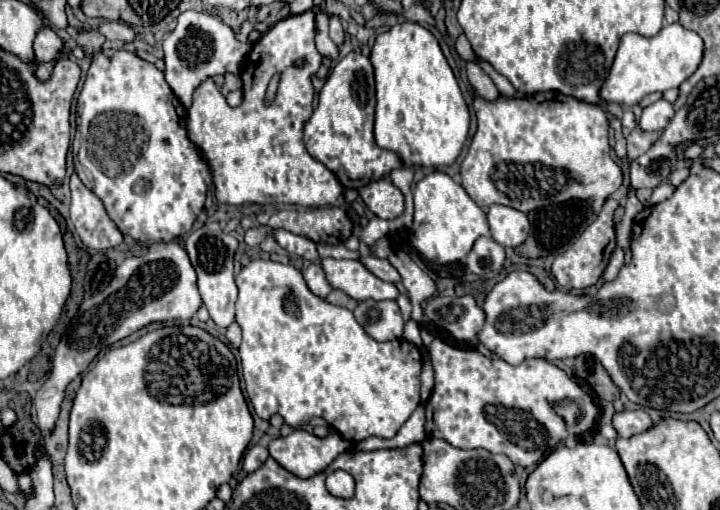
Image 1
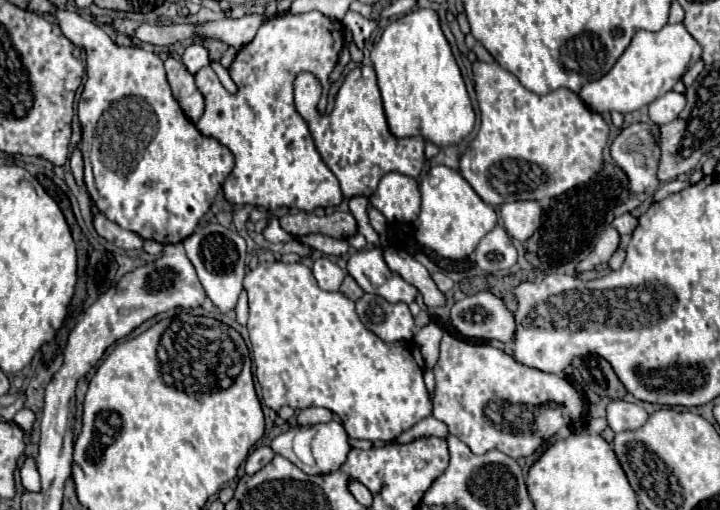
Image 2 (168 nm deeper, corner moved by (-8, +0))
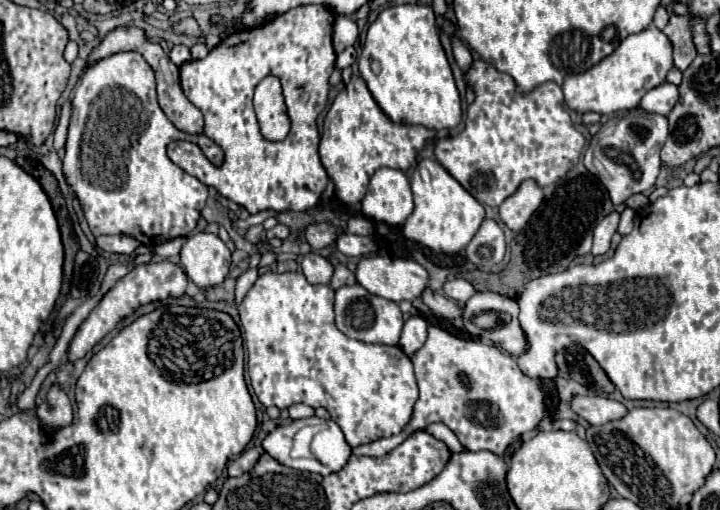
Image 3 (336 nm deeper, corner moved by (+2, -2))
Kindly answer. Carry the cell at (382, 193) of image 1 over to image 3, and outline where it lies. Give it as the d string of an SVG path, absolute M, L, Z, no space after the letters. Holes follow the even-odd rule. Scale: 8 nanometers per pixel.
M380 168L374 172L368 184L368 192L362 200L362 214L378 222L400 226L412 214L410 182L402 170Z

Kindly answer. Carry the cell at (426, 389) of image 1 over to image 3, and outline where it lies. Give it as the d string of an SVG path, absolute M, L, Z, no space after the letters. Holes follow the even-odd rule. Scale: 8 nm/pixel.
M412 316L404 322L404 330L400 336L400 346L402 350L412 356L416 354L424 342L428 340L428 322L422 316Z

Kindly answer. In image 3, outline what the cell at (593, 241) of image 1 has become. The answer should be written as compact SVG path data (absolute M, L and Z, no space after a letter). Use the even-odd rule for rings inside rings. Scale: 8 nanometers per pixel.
M612 212L596 226L596 230L594 230L594 246L592 246L594 256L606 254L610 250L610 240L612 240L616 228L618 228L618 220L620 220L620 214Z

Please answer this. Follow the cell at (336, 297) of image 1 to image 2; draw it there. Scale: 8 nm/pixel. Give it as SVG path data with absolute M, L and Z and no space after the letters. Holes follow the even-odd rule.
M350 274L344 278L344 282L340 286L340 292L346 294L350 300L358 300L364 294L364 290L354 282L354 278L350 278Z

